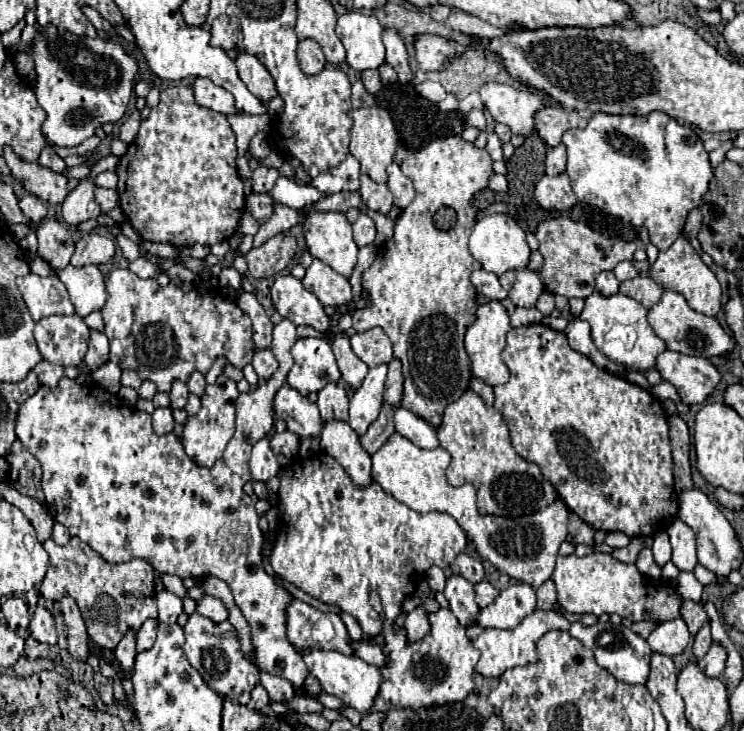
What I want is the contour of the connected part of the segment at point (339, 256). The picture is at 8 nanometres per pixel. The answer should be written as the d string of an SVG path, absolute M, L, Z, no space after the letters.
M312 209L304 221L306 247L312 257L330 265L336 273L350 279L356 267L358 245L352 239L352 225L344 213L322 213Z

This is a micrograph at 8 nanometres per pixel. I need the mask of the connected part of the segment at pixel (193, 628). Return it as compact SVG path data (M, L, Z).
M198 613L188 617L188 623L184 625L186 643L184 653L190 661L190 665L202 675L202 679L214 689L226 695L230 701L234 701L240 693L250 693L258 685L258 669L256 665L246 659L240 647L240 637L230 621L214 623Z

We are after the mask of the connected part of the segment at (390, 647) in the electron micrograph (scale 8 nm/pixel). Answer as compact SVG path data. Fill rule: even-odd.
M370 591L370 605L382 615L384 627L384 645L382 651L386 655L386 665L380 667L382 673L382 687L380 697L376 699L372 711L392 711L392 709L420 709L430 705L444 705L444 703L458 703L468 697L474 689L474 667L478 663L480 651L474 649L472 641L466 635L466 629L458 623L450 609L440 607L434 613L428 613L430 633L416 643L408 643L406 631L396 629L392 631L392 621L384 617L380 597L376 591Z

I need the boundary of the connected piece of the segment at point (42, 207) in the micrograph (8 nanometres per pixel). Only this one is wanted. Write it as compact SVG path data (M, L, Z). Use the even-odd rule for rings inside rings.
M26 195L24 199L20 199L20 209L22 209L22 213L24 213L30 221L36 221L36 223L44 221L44 219L46 219L46 213L48 213L46 203L40 201L40 199L36 199L34 195Z

